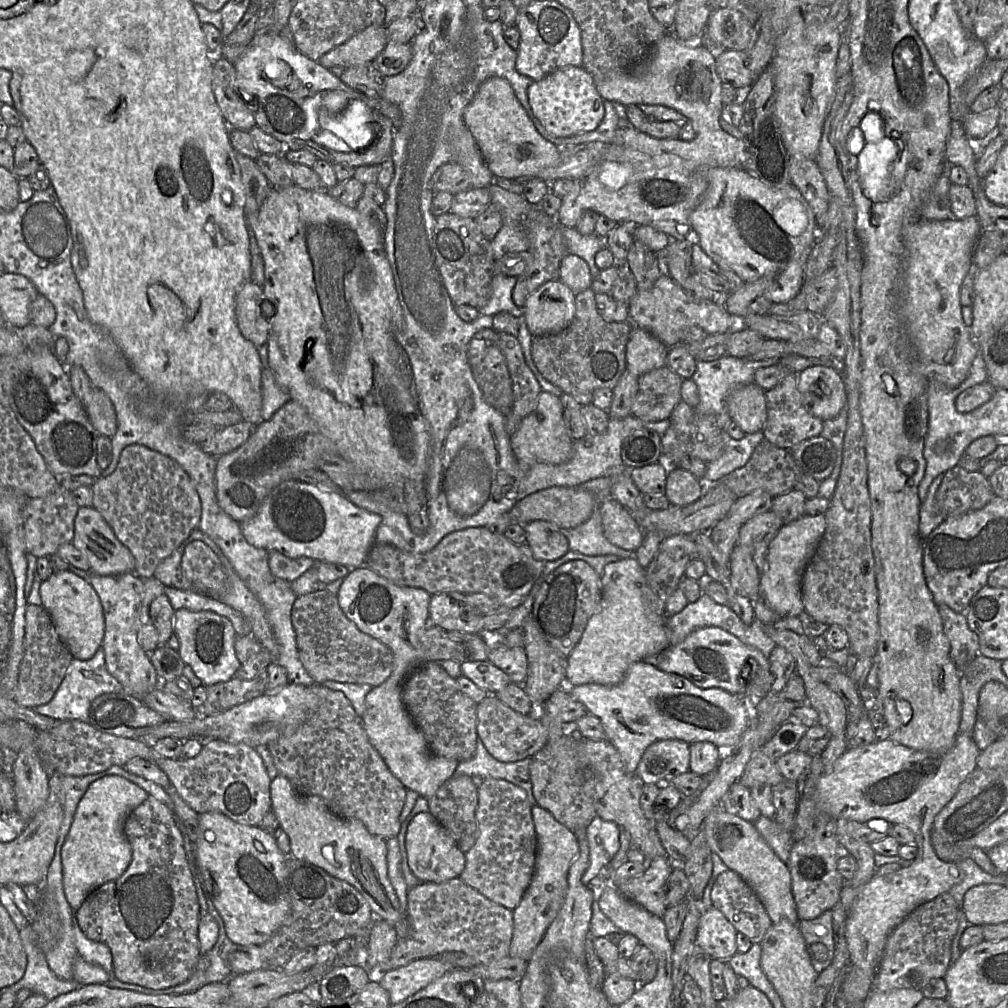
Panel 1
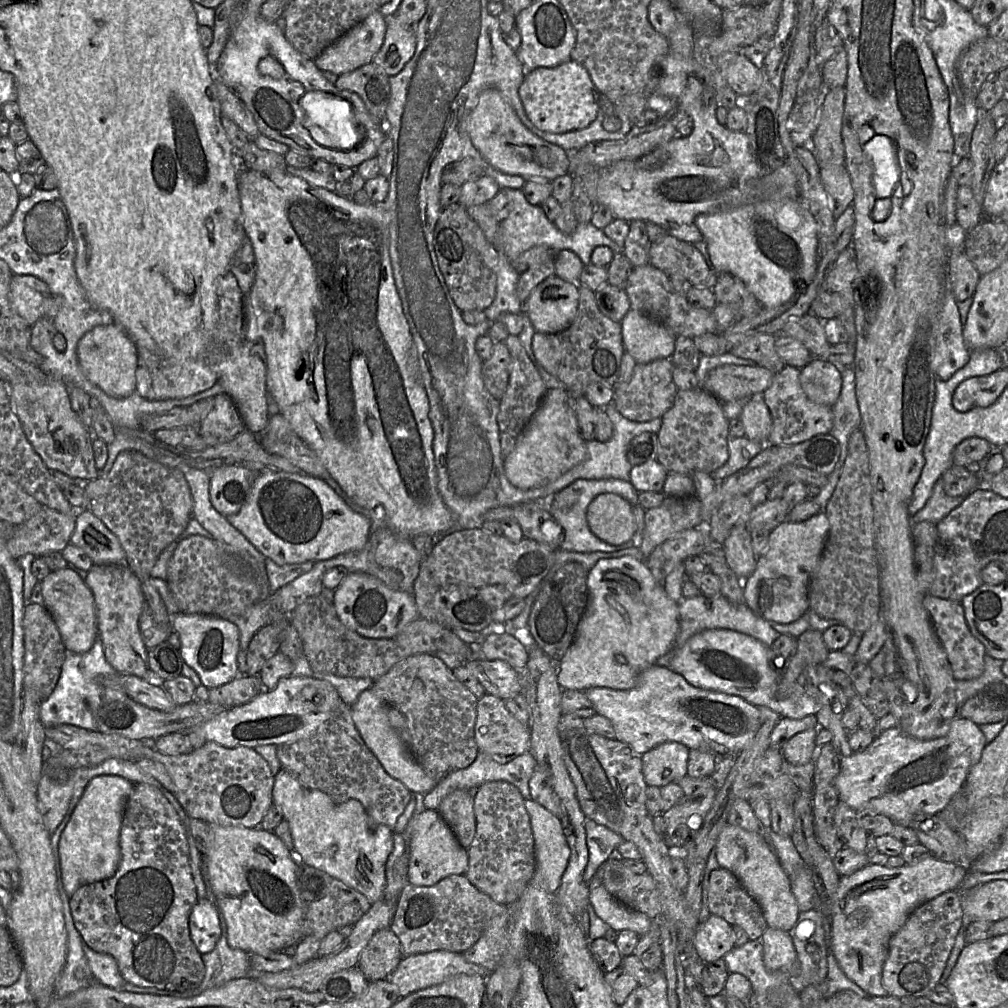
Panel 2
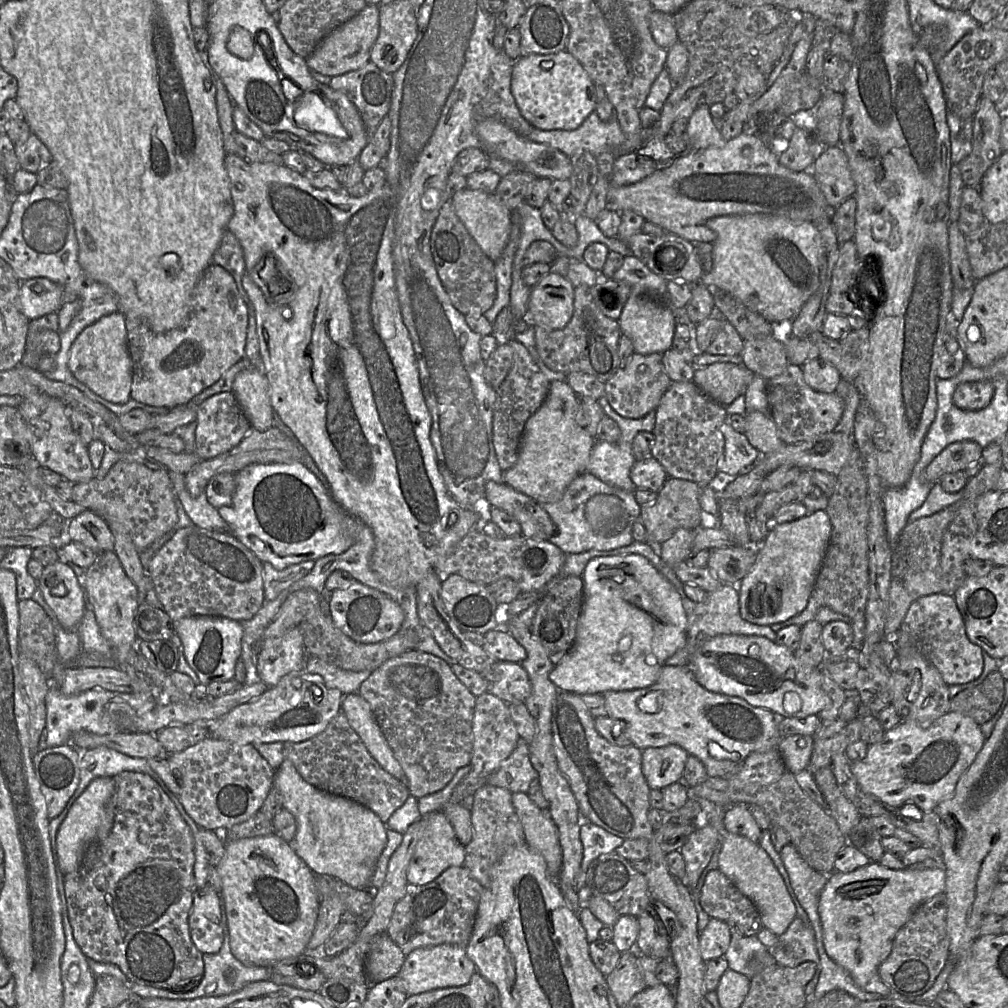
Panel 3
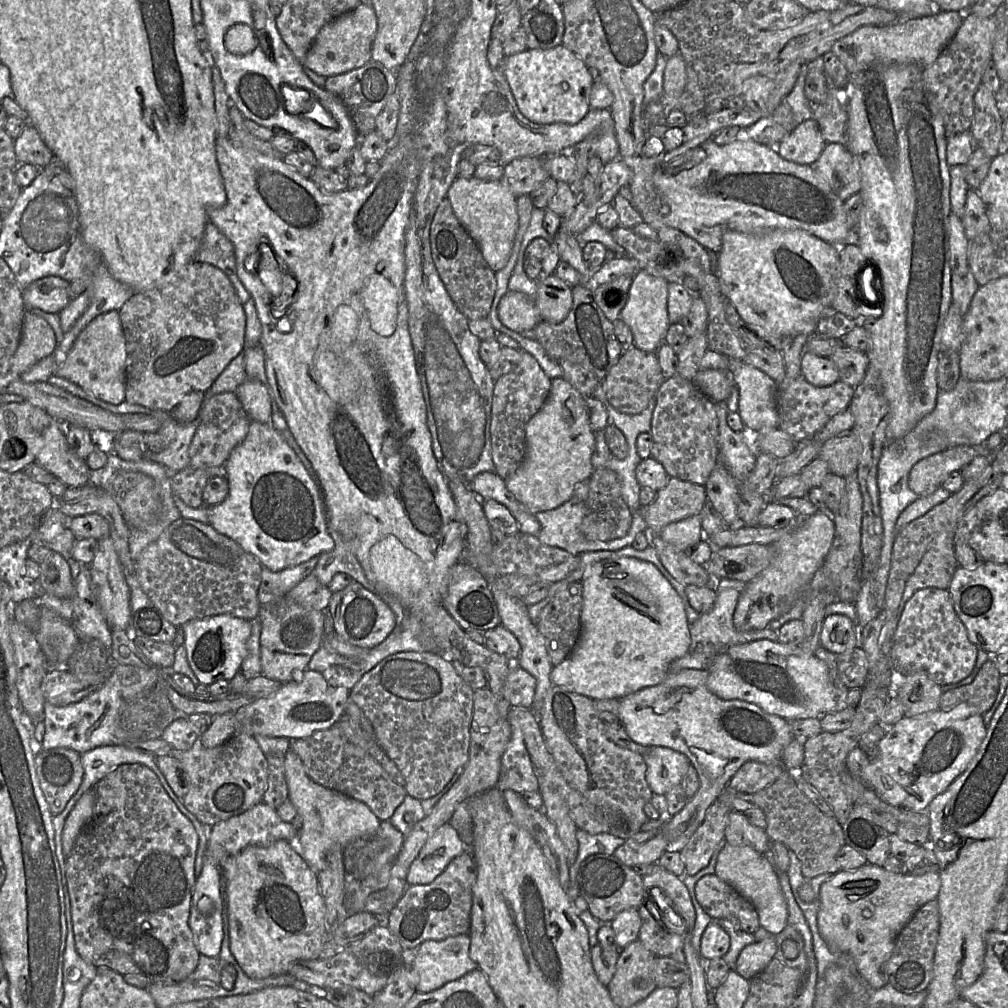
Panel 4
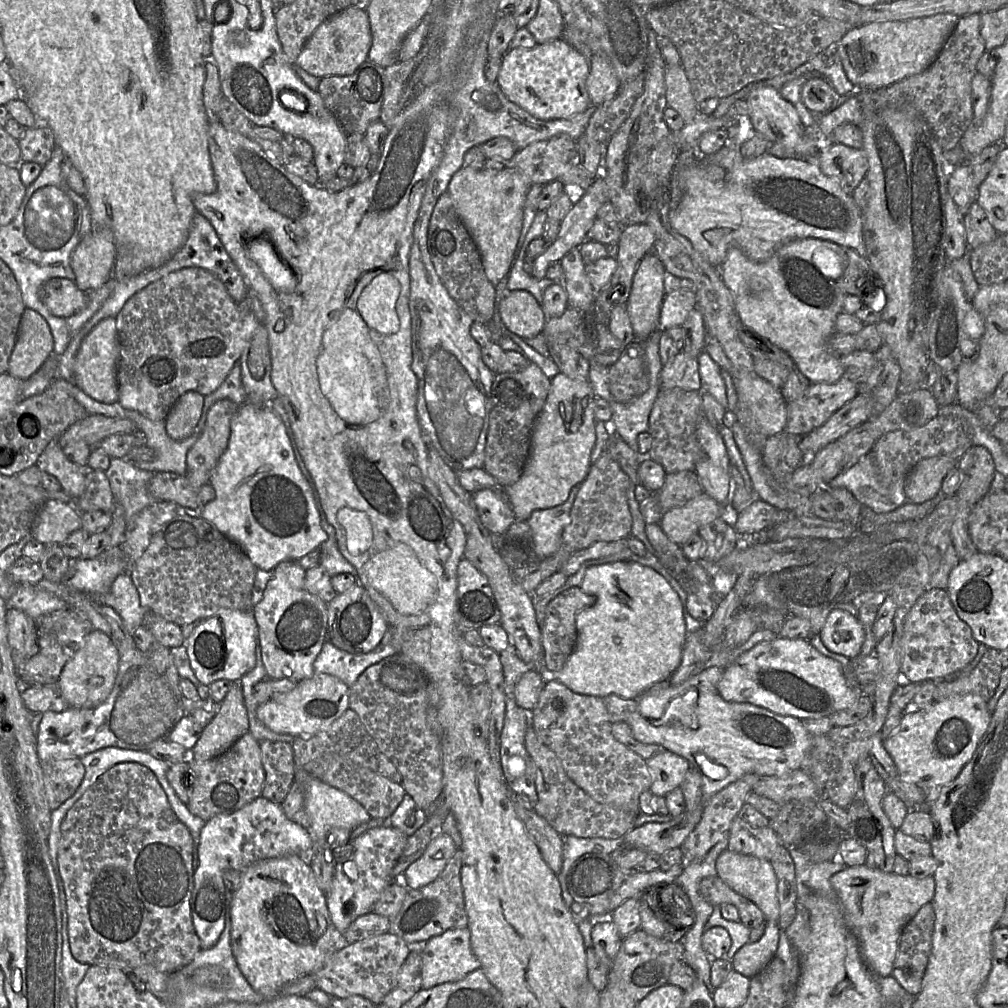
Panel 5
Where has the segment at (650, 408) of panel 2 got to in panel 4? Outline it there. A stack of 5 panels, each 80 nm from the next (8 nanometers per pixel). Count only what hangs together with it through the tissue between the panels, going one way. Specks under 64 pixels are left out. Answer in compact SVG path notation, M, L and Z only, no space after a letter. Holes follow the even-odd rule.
M633 345L620 355L602 383L606 398L613 408L623 414L635 415L647 408L665 379L656 352L645 352Z

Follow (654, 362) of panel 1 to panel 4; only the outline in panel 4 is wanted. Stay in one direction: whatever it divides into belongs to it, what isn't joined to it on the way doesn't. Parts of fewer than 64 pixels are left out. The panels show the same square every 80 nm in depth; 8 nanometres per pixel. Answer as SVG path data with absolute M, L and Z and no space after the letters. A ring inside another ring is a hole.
M642 268L633 277L628 300L619 318L629 326L634 346L642 351L656 352L661 344L665 342L668 327L671 324L667 311L669 282L669 280L652 275Z

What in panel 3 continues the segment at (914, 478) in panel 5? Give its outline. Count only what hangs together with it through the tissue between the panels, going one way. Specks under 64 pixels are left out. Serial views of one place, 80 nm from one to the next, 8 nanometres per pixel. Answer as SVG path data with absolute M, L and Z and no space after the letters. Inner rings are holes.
M964 440L949 444L924 469L924 478L929 483L939 482L947 473L964 471L982 459L983 448L974 441Z

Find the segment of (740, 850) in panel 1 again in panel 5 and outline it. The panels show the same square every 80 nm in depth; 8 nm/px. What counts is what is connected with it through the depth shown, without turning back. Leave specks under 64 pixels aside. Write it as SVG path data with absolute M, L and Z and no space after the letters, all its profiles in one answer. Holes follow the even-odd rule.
M724 850L716 860L717 876L734 891L751 900L763 912L766 921L779 919L777 879L769 860Z

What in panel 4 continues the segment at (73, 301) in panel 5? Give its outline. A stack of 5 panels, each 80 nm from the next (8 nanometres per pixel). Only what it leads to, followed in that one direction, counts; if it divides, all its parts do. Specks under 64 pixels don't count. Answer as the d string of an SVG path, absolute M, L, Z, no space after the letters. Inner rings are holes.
M46 276L30 283L22 290L26 310L38 308L59 314L69 302L70 283L58 276Z

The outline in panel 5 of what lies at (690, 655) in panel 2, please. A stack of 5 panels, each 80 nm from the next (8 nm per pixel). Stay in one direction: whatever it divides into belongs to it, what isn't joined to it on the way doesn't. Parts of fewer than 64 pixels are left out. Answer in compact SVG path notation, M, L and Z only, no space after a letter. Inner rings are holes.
M782 637L761 642L740 655L724 669L717 688L727 702L749 703L800 720L830 717L835 712L851 707L860 696L858 690L847 682L839 662L821 654L807 639Z

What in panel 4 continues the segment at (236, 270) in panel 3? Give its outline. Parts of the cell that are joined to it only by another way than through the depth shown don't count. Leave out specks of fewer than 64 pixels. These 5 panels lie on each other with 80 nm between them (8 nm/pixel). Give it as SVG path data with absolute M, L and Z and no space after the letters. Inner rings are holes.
M211 221L206 224L195 261L210 264L223 271L233 285L240 302L244 304L248 301L250 294L236 272L234 247Z

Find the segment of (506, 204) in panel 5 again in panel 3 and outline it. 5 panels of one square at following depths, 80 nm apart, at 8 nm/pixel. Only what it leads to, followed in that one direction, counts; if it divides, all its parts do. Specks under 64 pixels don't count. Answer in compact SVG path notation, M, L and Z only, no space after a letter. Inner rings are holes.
M464 188L457 191L449 200L453 209L473 237L481 250L496 261L502 254L512 227L512 212L496 197L494 193Z

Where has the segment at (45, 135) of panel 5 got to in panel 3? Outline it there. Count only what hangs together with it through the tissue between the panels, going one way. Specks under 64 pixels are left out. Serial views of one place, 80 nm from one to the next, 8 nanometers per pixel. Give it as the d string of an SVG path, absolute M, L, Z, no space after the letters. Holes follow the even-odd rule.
M29 133L21 141L15 143L15 151L19 167L33 173L37 173L53 161L48 148L34 133Z

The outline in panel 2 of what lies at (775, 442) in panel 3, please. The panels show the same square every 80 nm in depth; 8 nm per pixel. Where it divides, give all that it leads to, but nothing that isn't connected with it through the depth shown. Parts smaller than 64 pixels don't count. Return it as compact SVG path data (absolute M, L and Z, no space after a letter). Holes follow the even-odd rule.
M754 394L746 401L739 418L750 440L767 444L772 418L762 394Z

